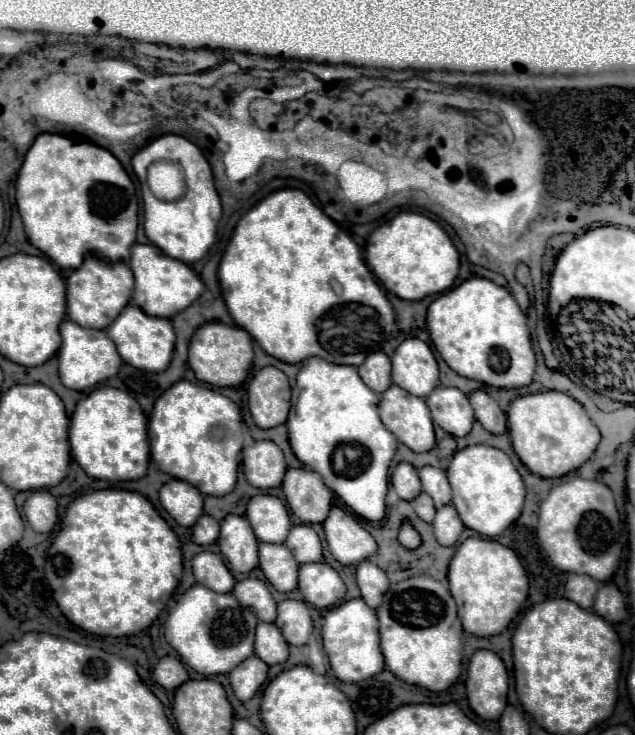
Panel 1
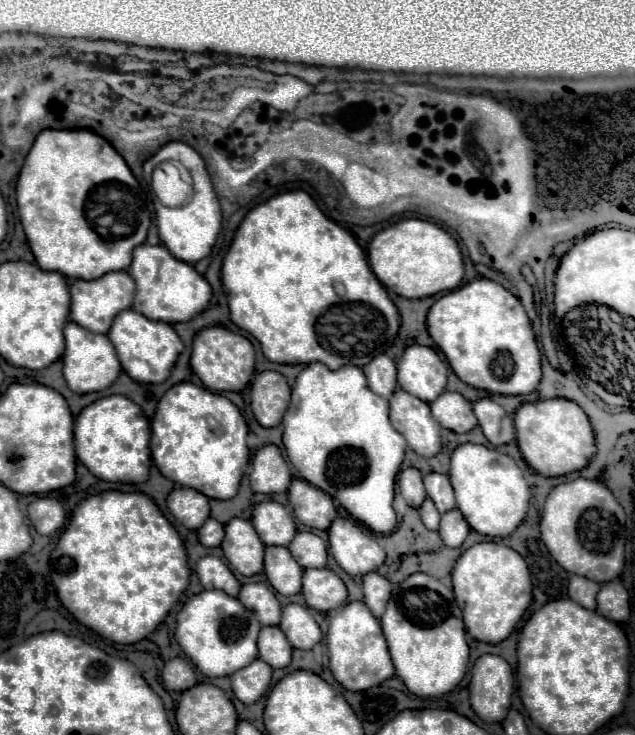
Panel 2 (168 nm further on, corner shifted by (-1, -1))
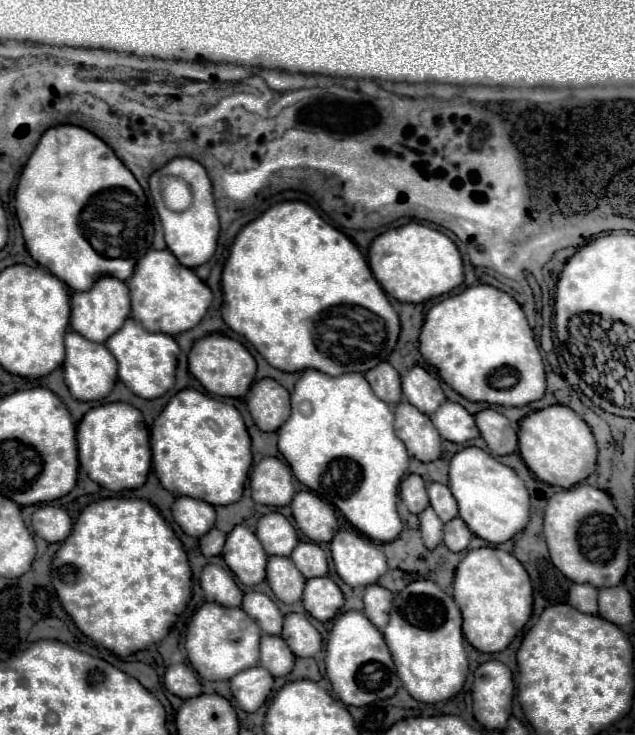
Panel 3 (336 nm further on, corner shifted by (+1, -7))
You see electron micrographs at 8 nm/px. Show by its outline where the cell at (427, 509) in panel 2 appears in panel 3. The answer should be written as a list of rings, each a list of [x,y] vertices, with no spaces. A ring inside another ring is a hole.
[[[429,506],[419,514],[421,520],[421,534],[423,534],[423,542],[427,548],[435,548],[441,542],[441,534],[443,534],[443,522],[437,518],[435,510]]]

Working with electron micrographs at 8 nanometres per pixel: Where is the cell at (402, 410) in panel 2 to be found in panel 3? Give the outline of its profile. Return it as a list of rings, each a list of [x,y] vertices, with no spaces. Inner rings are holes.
[[[405,400],[395,406],[395,434],[407,446],[409,456],[421,462],[433,462],[441,454],[441,436],[431,418]]]

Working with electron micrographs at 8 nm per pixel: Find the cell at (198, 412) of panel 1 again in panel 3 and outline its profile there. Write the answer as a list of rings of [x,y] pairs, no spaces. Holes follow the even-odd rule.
[[[199,390],[177,392],[151,426],[153,470],[161,486],[179,496],[205,500],[213,506],[241,498],[253,464],[251,440],[239,410]]]

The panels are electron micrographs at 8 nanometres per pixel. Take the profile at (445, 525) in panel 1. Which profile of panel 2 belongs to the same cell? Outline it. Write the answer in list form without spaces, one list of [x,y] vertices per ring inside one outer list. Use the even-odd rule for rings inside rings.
[[[449,510],[449,512],[445,512],[443,518],[441,518],[439,534],[441,534],[445,546],[457,548],[457,546],[461,546],[463,540],[467,538],[467,534],[469,534],[469,524],[467,524],[467,520],[463,518],[463,514],[461,514],[459,510]]]

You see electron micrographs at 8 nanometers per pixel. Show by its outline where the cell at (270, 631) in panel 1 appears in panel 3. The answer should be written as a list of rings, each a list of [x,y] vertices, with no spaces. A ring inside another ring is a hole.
[[[261,636],[261,662],[273,676],[287,676],[293,668],[295,656],[281,636]]]

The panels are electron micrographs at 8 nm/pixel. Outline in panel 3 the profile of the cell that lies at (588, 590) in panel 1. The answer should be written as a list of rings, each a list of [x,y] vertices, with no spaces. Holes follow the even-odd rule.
[[[571,584],[569,604],[585,614],[597,614],[597,588],[589,584]]]

